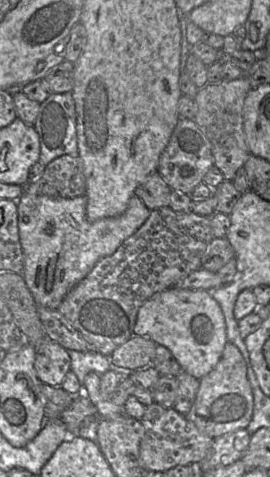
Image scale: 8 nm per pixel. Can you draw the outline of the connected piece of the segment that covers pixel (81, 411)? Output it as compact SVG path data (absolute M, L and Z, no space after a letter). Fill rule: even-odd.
M83 389L73 396L72 403L62 412L60 419L70 437L79 436L97 444L97 429L102 418ZM88 416L94 416L95 420L84 422Z

